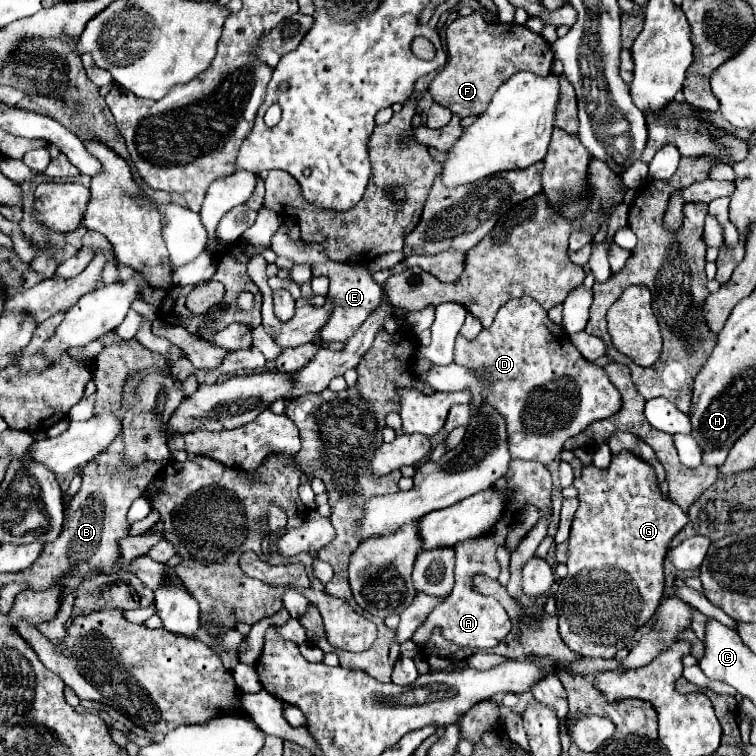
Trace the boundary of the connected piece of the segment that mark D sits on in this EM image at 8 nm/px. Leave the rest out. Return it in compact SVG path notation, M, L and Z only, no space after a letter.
M514 298L504 304L496 314L494 324L482 330L478 338L466 340L458 336L454 360L456 364L470 368L478 376L484 376L484 398L506 418L512 458L534 460L548 466L560 456L568 438L588 428L588 424L604 420L608 416L616 416L616 412L620 412L622 396L618 388L608 380L604 368L586 360L570 342L566 330L560 324L554 324L548 318L548 312L540 308L540 304L536 304L536 300L532 298Z

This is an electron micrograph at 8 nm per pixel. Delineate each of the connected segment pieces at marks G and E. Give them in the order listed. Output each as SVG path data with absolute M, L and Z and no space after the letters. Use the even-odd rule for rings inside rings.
M626 450L612 458L608 470L584 466L582 478L576 478L574 486L578 488L580 508L576 510L568 540L568 576L560 580L556 592L558 630L564 644L572 651L582 656L610 660L618 650L626 648L626 638L634 636L636 630L654 616L664 594L662 562L668 544L686 526L688 516L670 498L660 494L652 466ZM590 648L600 648L602 654L594 654Z
M284 226L276 232L276 236L272 238L272 246L270 246L278 256L286 256L290 260L294 260L296 264L310 264L312 266L312 276L316 274L324 274L330 278L330 292L328 292L328 298L334 302L334 316L328 320L328 324L322 328L320 336L322 340L326 342L344 342L348 340L356 328L366 320L366 316L376 310L380 304L382 304L382 298L384 298L384 290L378 282L372 280L370 272L354 266L354 264L340 264L340 262L332 262L328 260L324 248L320 244L308 244L308 246L298 246L296 242L292 242L288 236L286 236L286 230Z

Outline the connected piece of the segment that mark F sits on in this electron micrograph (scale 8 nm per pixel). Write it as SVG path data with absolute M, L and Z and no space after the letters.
M480 12L462 16L454 20L446 30L448 64L430 84L430 94L434 102L452 110L454 114L466 118L470 114L482 114L490 104L494 92L512 74L520 70L534 72L538 76L548 76L552 72L554 54L540 34L530 32L520 24L488 24L482 20Z

